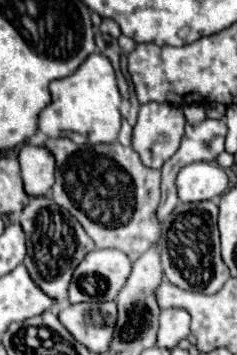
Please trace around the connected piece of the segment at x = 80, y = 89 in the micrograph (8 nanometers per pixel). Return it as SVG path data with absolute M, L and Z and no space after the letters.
M92 52L74 74L54 80L50 84L52 102L38 116L38 130L48 138L70 138L76 144L100 144L114 142L120 132L120 92L116 74L110 60Z

